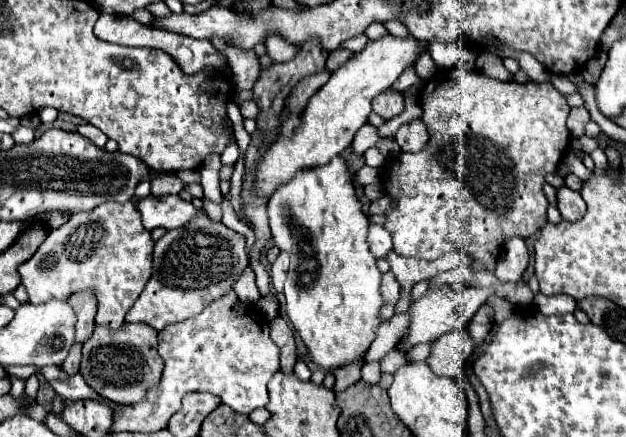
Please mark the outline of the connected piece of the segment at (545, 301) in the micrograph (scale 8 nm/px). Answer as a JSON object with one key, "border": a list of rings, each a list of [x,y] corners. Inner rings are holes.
{"border":[[[537,295],[535,297],[535,305],[539,307],[539,311],[543,315],[559,315],[559,313],[573,313],[577,309],[577,301],[573,301],[567,295],[555,295],[555,297],[547,297],[547,295]]]}

